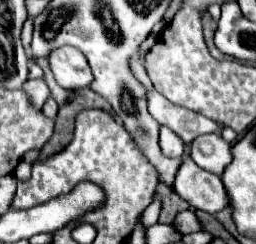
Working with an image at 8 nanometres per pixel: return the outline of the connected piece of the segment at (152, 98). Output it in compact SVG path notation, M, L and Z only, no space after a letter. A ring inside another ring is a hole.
M131 58L131 74L135 74L135 78L139 78L139 82L147 90L147 108L149 108L151 116L159 124L169 126L185 144L191 144L199 134L217 132L219 126L213 120L205 118L197 112L191 112L187 108L179 108L179 106L171 104L165 96L161 96L153 88L153 84L151 84L151 80L149 80L139 58Z

